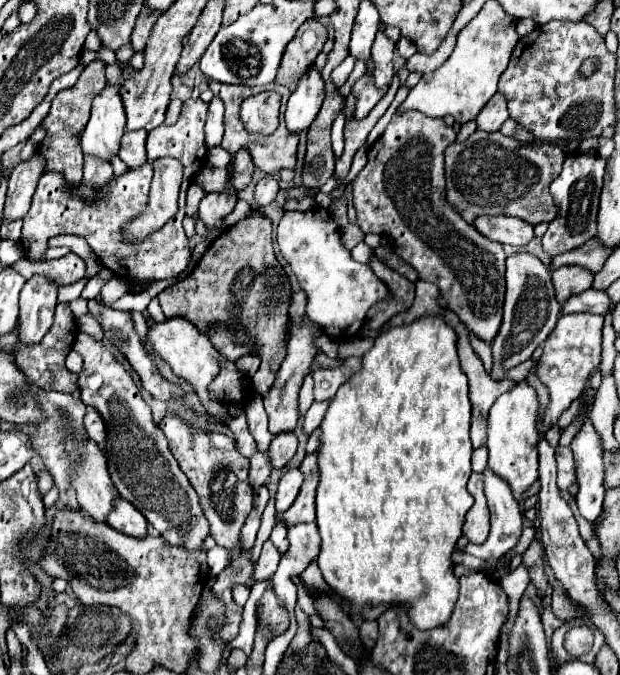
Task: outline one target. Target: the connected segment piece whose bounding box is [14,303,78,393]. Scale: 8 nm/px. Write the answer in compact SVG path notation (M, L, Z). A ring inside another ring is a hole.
M58 303L56 305L56 315L54 315L54 325L50 327L48 335L44 335L44 339L36 345L22 345L16 343L14 347L14 363L16 367L28 377L28 381L32 381L36 387L44 389L44 391L62 391L62 393L70 393L78 387L78 375L70 373L64 365L64 359L72 347L72 341L78 333L76 327L76 319L70 311L70 307L66 303Z

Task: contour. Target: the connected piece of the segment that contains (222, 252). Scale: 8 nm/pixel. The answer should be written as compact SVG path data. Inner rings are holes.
M252 215L224 229L210 243L192 273L158 295L168 319L182 317L190 321L226 359L236 361L242 355L258 353L262 363L252 377L252 389L262 397L270 391L286 355L290 297L292 287L274 255L272 221L266 215Z

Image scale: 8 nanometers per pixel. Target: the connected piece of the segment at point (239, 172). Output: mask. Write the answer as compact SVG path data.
M240 149L234 157L234 187L240 191L244 189L250 181L252 181L252 173L254 173L254 163L252 163L252 155L248 153L248 149Z

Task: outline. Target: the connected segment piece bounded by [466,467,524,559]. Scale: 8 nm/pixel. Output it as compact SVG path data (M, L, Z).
M488 467L484 471L484 491L488 497L488 507L492 513L490 535L482 545L468 543L466 553L480 559L502 559L502 555L514 549L522 535L522 509L512 497L508 483L496 477Z

